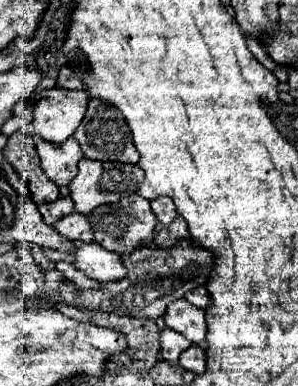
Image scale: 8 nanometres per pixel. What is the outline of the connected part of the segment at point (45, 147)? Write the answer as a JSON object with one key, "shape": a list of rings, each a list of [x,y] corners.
{"shape":[[[69,137],[61,145],[39,139],[35,147],[41,159],[41,169],[57,187],[65,187],[75,179],[77,163],[83,159],[83,151],[75,137]]]}

